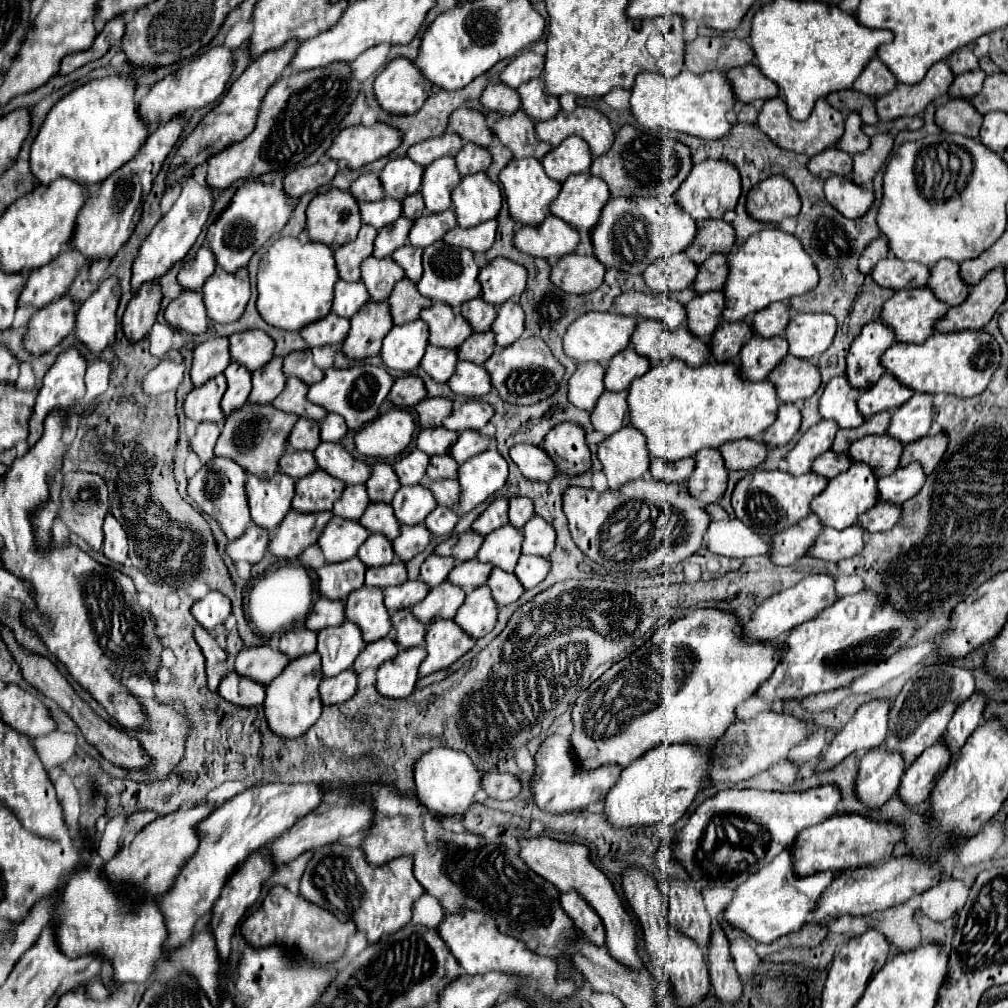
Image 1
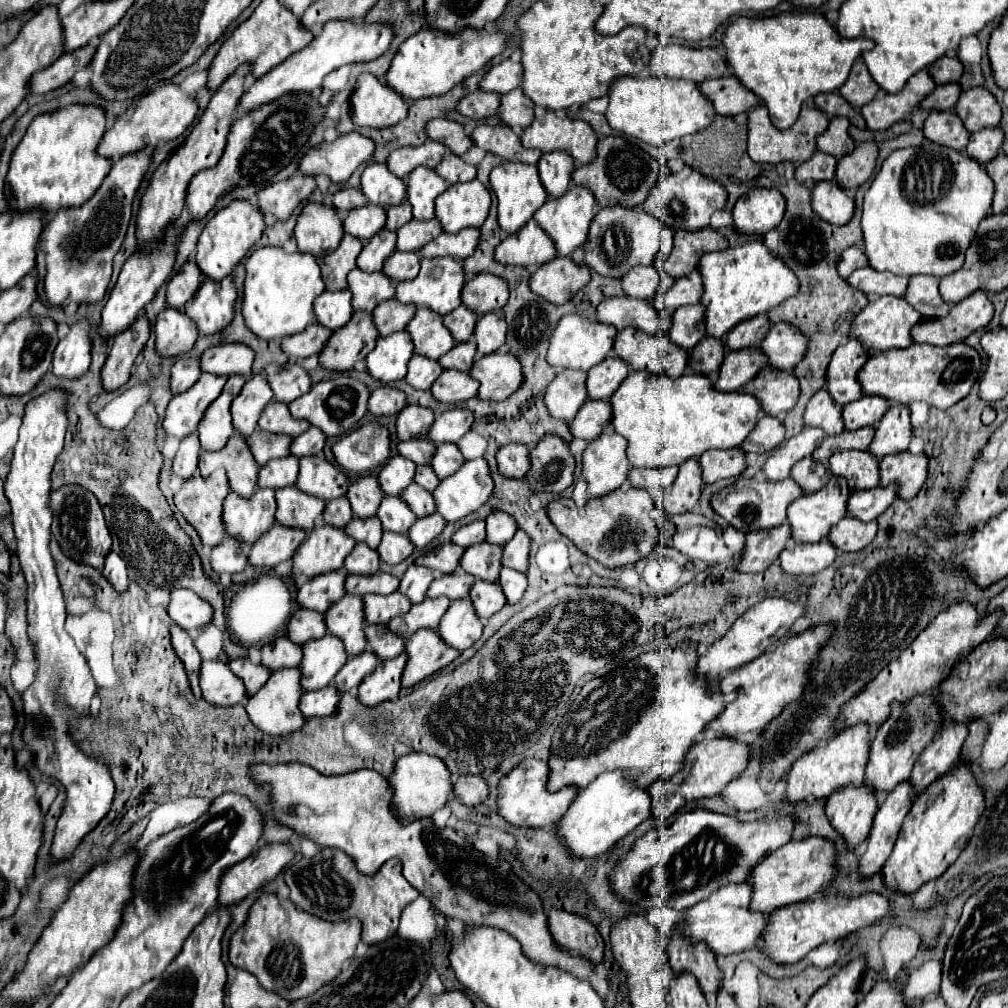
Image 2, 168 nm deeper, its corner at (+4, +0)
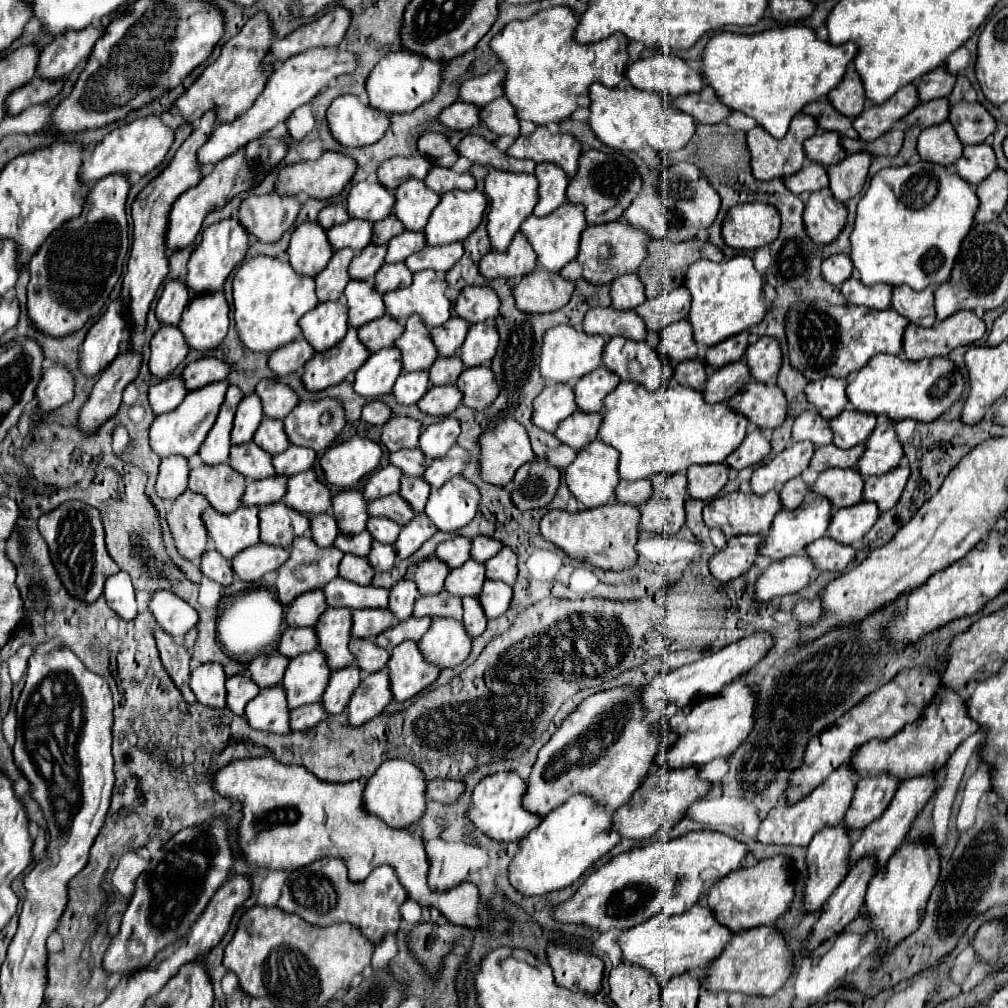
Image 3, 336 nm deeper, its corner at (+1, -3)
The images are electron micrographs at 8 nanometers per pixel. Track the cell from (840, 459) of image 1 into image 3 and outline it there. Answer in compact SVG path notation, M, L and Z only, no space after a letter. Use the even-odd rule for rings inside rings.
M796 476L794 480L786 482L786 486L782 486L780 490L780 504L782 510L790 510L790 508L798 508L802 504L802 498L808 494L808 486L802 482L800 476Z

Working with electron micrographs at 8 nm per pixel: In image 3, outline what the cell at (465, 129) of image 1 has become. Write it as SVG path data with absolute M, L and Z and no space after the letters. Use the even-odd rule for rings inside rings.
M426 132L420 136L418 154L430 156L430 160L434 160L436 166L444 166L444 168L450 168L458 160L458 154L450 146L448 138L444 134L436 134L436 132Z

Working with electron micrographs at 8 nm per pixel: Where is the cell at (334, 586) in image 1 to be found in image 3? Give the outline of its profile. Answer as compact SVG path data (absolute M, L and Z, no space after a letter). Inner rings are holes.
M320 590L314 592L306 592L302 596L298 596L286 612L286 624L288 626L296 626L296 628L312 628L318 620L318 616L326 610L326 600L324 594Z

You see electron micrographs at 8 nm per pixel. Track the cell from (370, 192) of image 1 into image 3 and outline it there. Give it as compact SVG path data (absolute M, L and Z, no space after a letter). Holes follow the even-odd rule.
M330 204L330 206L326 206L320 214L318 214L318 224L324 228L324 230L328 230L328 228L332 228L332 226L336 226L336 224L344 224L350 216L346 216L348 212L346 212L346 208L344 208L344 204Z

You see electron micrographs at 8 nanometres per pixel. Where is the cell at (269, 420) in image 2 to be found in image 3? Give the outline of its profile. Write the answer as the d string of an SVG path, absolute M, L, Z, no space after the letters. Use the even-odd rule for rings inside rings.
M270 418L262 420L260 428L254 434L254 442L262 450L270 452L270 456L276 456L276 454L284 452L290 446L290 442L286 438L286 432L282 428L282 420L270 420Z

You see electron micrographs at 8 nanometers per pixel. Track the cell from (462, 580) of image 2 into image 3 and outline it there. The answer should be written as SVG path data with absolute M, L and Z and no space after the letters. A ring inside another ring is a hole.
M440 592L438 596L418 596L414 602L412 616L430 616L430 618L462 618L462 600L448 596L448 592Z

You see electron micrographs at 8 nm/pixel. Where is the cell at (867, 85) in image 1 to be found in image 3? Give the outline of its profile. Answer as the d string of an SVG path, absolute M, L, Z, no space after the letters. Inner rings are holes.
M852 64L848 66L842 82L832 92L828 92L828 100L846 118L856 118L862 112L866 96L864 96L862 80L856 74L856 70L854 70Z

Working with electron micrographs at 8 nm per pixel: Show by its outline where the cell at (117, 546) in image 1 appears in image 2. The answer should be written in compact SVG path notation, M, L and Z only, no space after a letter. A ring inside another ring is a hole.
M109 551L109 553L107 553L107 557L105 557L103 575L111 581L111 585L113 585L119 593L121 593L121 591L125 591L125 589L127 589L127 585L129 585L125 561L123 561L115 551Z

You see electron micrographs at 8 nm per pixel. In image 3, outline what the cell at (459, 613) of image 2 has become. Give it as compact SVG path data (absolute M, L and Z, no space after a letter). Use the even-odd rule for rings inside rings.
M434 618L426 636L418 642L418 648L430 664L440 670L462 664L470 654L470 636L462 622L450 618Z

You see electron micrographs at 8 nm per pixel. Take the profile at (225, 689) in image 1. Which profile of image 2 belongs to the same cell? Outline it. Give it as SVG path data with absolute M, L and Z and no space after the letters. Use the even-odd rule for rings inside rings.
M203 661L199 685L203 691L203 699L213 705L231 707L247 701L243 681L239 681L239 677L235 677L221 661Z

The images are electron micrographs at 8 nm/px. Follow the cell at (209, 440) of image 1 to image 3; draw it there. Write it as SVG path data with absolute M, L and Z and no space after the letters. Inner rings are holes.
M168 456L160 460L158 480L156 480L156 494L162 500L174 500L182 492L186 492L186 480L188 480L188 462L182 456Z

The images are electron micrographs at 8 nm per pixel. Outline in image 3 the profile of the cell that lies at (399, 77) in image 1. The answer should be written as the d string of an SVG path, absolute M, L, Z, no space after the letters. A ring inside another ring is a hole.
M352 94L338 96L326 110L330 134L346 148L374 144L388 128L388 114L376 112Z

